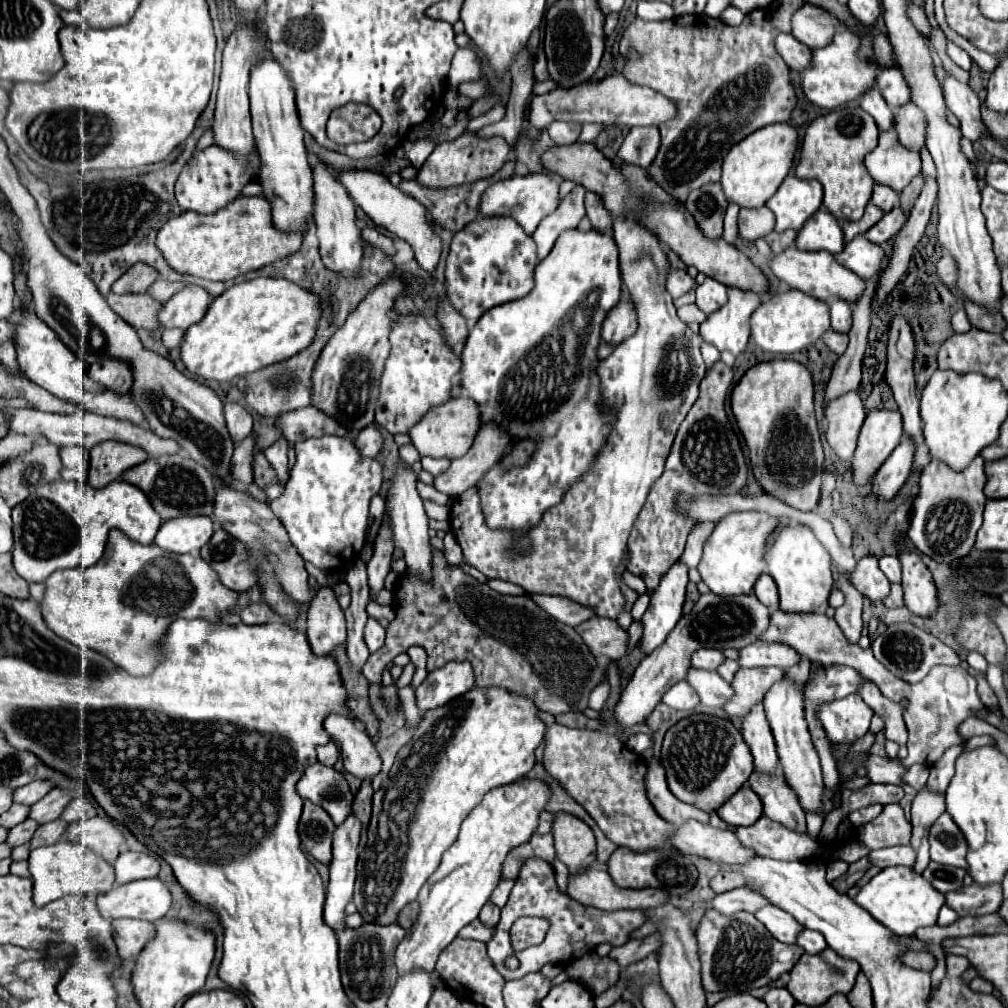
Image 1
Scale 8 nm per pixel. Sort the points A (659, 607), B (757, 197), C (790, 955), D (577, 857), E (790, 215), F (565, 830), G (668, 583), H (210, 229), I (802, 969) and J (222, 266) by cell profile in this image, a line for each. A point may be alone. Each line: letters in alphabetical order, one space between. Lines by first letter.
A G
B
C
D F
E
H J
I

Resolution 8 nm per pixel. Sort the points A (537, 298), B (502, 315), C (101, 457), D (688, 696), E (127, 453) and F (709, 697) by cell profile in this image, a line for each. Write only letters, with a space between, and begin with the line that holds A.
A B
C E
D
F

